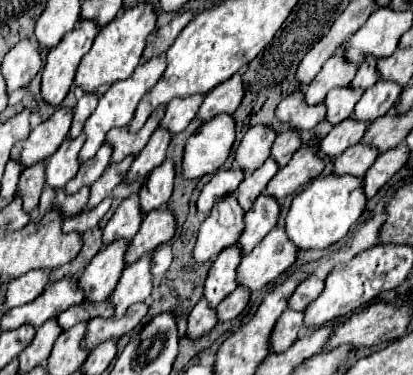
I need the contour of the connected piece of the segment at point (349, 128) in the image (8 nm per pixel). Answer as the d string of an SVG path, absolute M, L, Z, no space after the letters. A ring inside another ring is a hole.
M352 118L336 124L330 130L330 134L320 140L320 152L324 156L332 156L332 158L340 156L348 146L354 146L362 140L366 128L368 128L366 122L356 122Z

